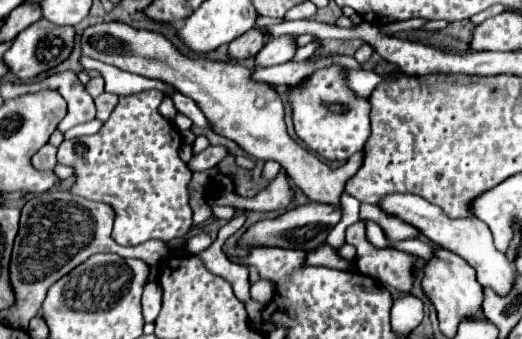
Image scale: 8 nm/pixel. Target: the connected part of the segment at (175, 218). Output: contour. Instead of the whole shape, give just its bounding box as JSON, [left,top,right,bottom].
[57,89,193,245]

